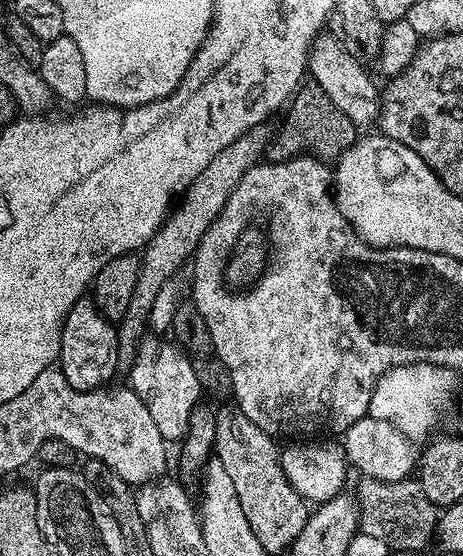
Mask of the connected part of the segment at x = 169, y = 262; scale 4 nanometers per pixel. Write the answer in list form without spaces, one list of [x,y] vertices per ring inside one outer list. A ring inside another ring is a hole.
[[[262,124],[253,126],[246,134],[239,136],[235,144],[223,148],[199,176],[185,190],[183,197],[170,209],[169,217],[161,226],[159,232],[145,245],[140,255],[141,267],[139,268],[139,280],[135,284],[135,296],[131,296],[131,304],[127,304],[127,312],[116,323],[117,328],[117,368],[118,371],[128,372],[133,368],[133,361],[137,359],[137,350],[141,346],[142,338],[146,337],[149,317],[151,316],[151,304],[155,304],[155,296],[159,296],[159,288],[174,277],[173,273],[181,265],[188,263],[193,257],[193,251],[197,249],[203,232],[219,216],[219,212],[227,204],[231,192],[235,192],[235,184],[243,180],[243,174],[247,168],[257,165],[262,161],[267,147],[271,141],[269,126]]]

